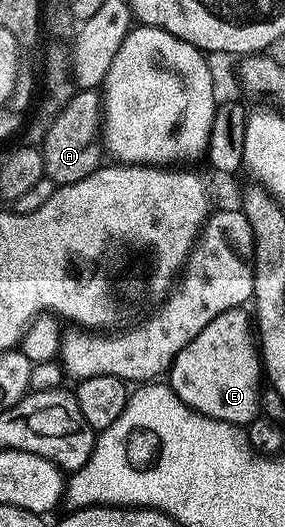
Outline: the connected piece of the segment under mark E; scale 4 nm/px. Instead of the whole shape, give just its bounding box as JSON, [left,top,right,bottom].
[167,308,263,426]

